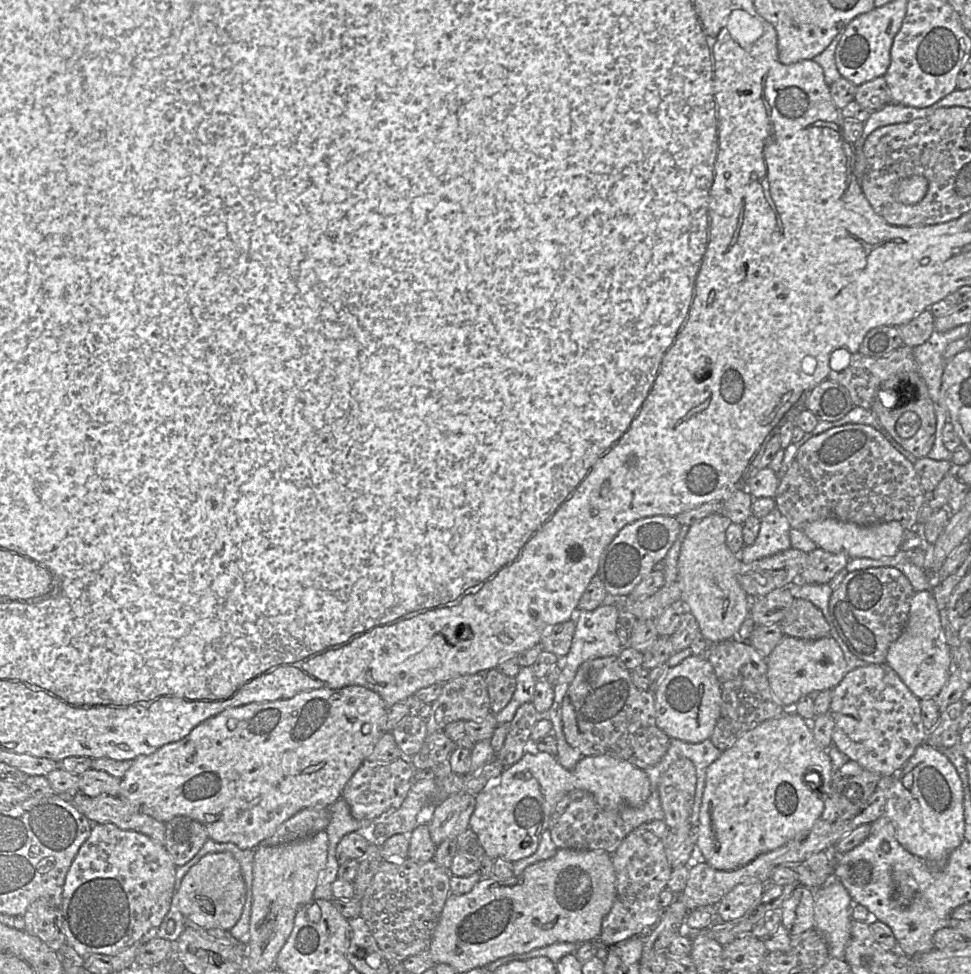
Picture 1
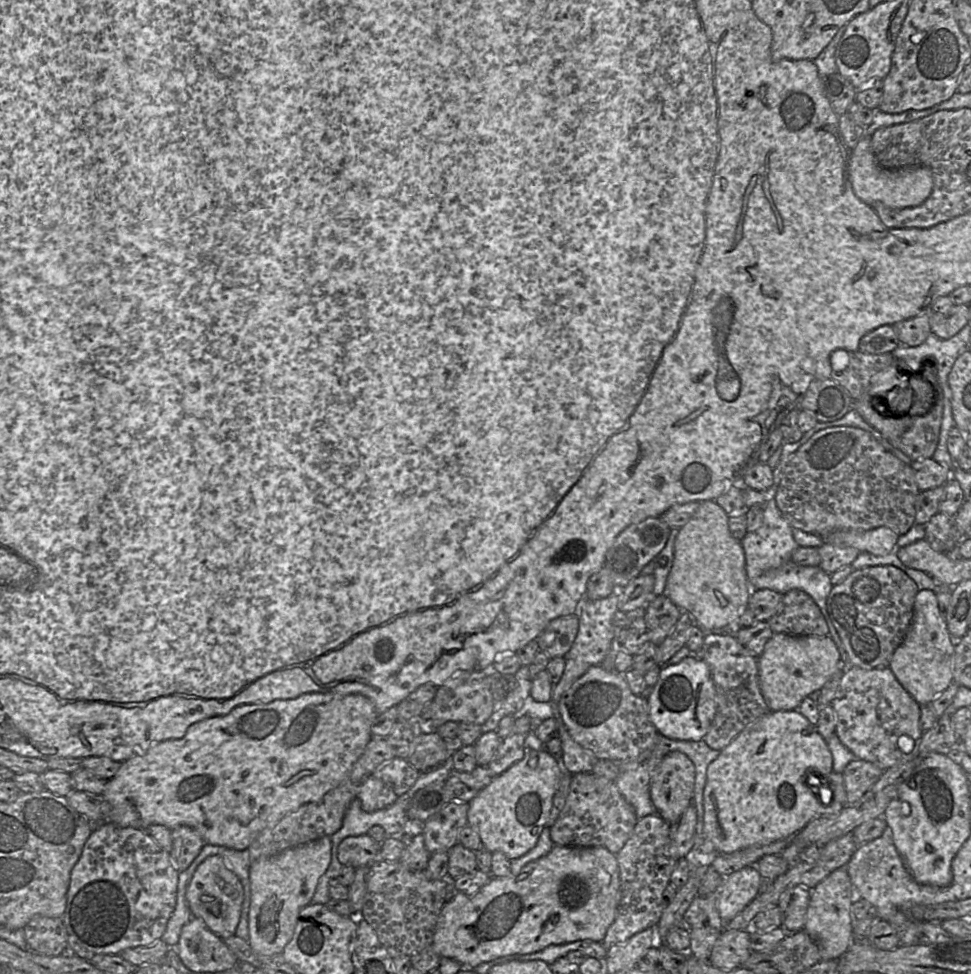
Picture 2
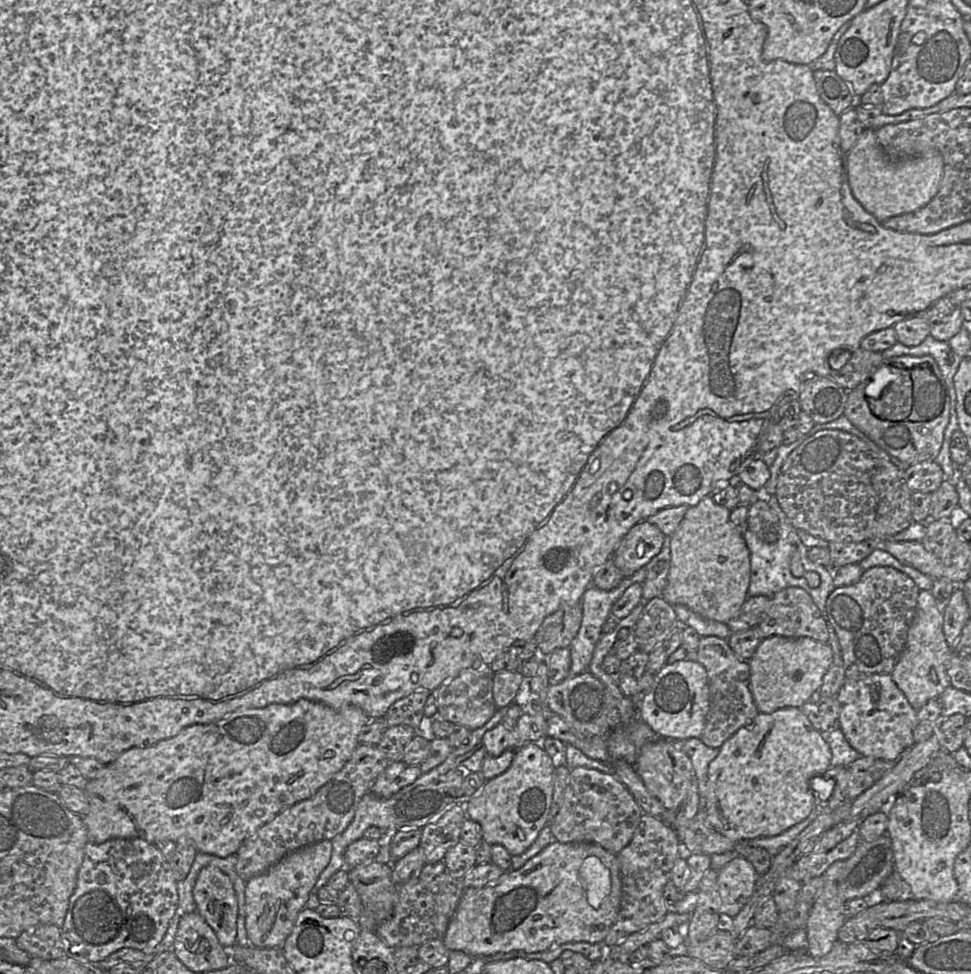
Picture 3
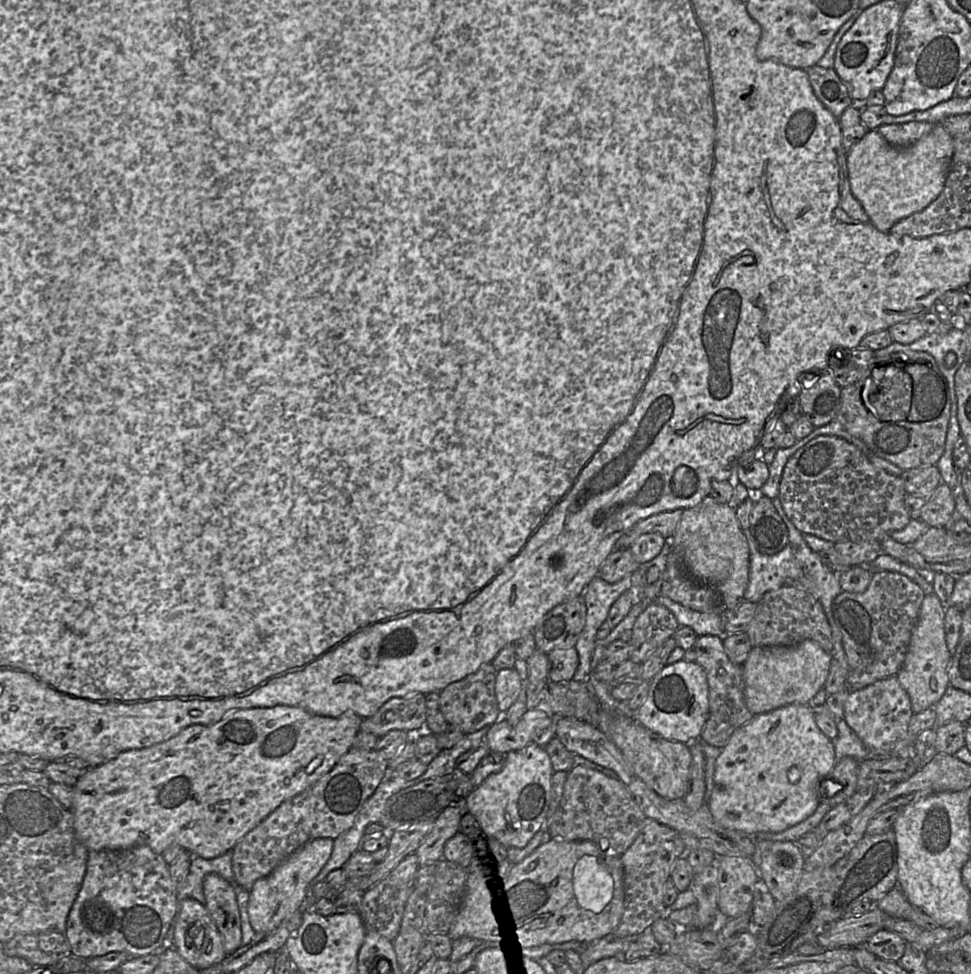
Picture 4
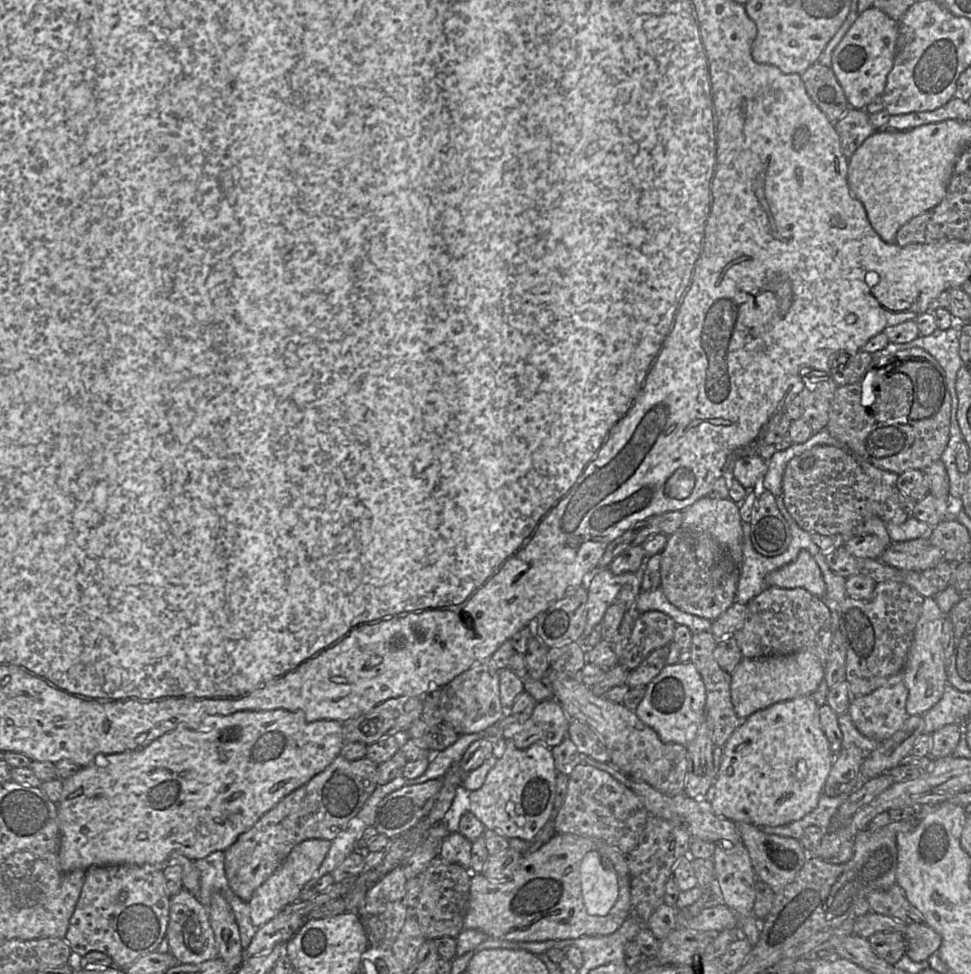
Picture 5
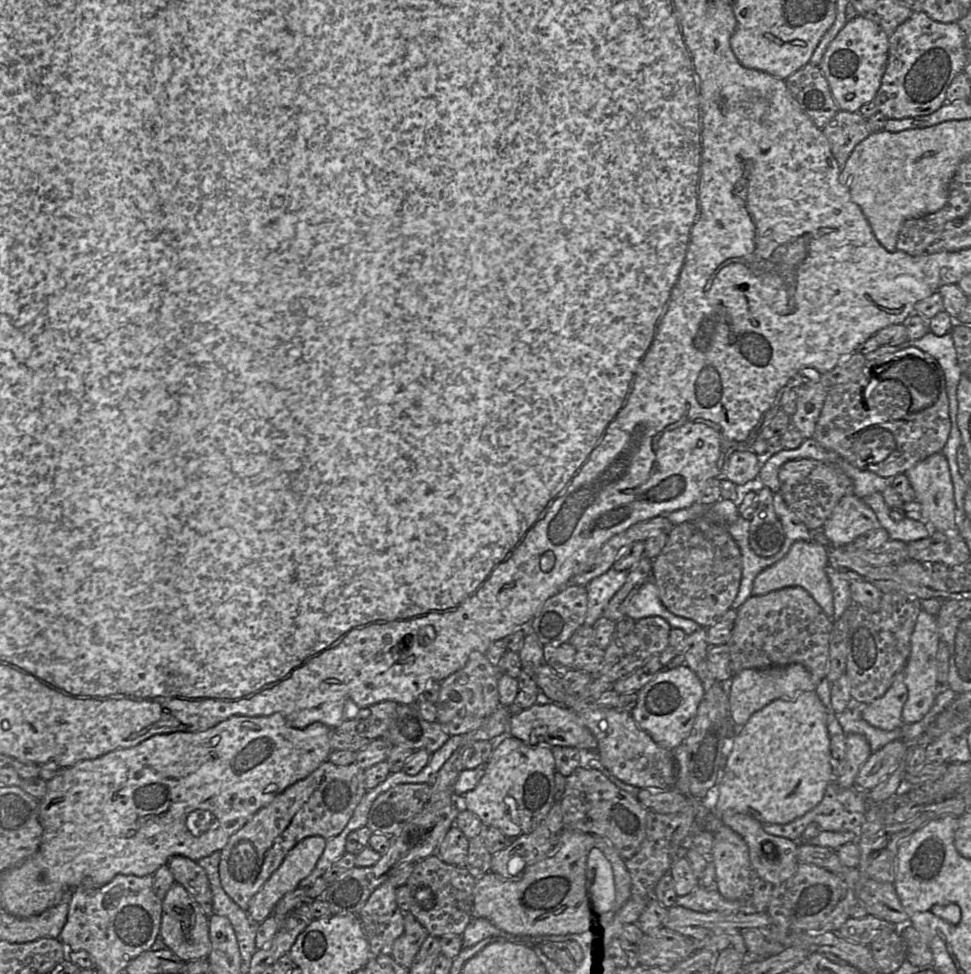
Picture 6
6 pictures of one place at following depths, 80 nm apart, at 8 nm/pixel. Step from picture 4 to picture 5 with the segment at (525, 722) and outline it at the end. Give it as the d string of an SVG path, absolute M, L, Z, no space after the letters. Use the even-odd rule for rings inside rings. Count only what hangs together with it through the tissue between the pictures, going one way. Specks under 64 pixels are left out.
M554 699L538 702L530 712L510 714L504 716L490 729L483 732L484 737L500 737L504 742L511 742L519 749L527 749L534 743L542 743L552 748L559 745L568 735L570 717L565 713L561 705Z

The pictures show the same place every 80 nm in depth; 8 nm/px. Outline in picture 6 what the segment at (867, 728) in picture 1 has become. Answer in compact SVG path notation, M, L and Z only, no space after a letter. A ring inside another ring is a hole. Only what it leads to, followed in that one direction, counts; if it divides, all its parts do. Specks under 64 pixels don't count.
M900 671L883 696L863 706L862 717L874 727L886 731L894 730L903 725L902 709L907 698L904 671Z

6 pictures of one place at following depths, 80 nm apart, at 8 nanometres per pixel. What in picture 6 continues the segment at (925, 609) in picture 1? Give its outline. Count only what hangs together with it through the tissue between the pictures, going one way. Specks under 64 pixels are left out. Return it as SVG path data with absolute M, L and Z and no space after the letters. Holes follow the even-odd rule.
M922 610L911 636L911 652L903 670L908 689L908 698L902 709L903 724L912 724L922 720L933 706L937 695L950 688L948 684L940 685L937 680L937 652L940 641L936 616Z

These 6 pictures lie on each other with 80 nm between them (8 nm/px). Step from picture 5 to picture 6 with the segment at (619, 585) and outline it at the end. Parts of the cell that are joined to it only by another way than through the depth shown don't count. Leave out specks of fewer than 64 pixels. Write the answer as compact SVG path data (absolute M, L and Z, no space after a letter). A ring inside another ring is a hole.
M610 568L604 574L592 579L587 585L587 612L584 624L593 626L602 617L609 601L626 582L629 571Z

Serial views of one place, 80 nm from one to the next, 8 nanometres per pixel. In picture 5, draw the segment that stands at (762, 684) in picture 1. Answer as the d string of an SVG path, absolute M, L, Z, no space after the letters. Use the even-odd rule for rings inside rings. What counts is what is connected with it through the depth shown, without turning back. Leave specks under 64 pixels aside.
M710 632L692 635L690 646L691 662L701 675L706 689L705 722L716 746L723 747L732 733L743 724L743 718L737 716L731 701L731 674L725 672L714 658L717 639Z

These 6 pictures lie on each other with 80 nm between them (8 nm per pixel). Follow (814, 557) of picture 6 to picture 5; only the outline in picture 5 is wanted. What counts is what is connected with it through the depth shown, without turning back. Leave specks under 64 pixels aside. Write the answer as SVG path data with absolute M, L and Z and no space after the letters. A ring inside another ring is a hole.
M801 550L797 558L766 575L767 587L801 587L822 599L826 592L821 570L807 550Z

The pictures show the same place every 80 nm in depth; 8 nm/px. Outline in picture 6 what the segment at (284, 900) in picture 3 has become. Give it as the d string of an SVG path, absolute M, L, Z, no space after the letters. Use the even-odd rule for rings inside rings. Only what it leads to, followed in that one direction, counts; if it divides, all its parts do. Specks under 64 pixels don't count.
M321 836L307 837L288 852L279 868L250 900L247 911L254 921L258 924L262 923L272 915L275 905L285 894L298 888L299 883L314 870L324 852L326 841L327 840Z

